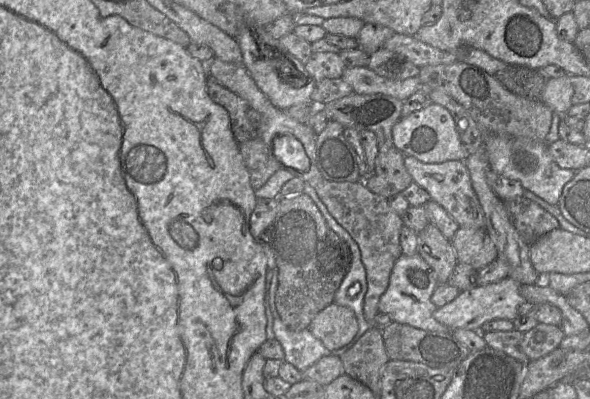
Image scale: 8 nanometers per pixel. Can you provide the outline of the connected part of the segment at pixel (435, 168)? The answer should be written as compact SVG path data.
M405 156L404 165L413 181L425 189L431 199L441 205L459 227L485 228L485 216L473 189L469 171L462 160L424 163L413 156Z

